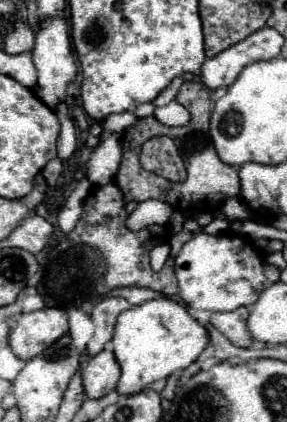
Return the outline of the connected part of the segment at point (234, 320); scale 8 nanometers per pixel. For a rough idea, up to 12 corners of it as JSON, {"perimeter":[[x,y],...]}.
{"perimeter":[[248,309],[212,313],[210,323],[236,347],[248,347]]}

